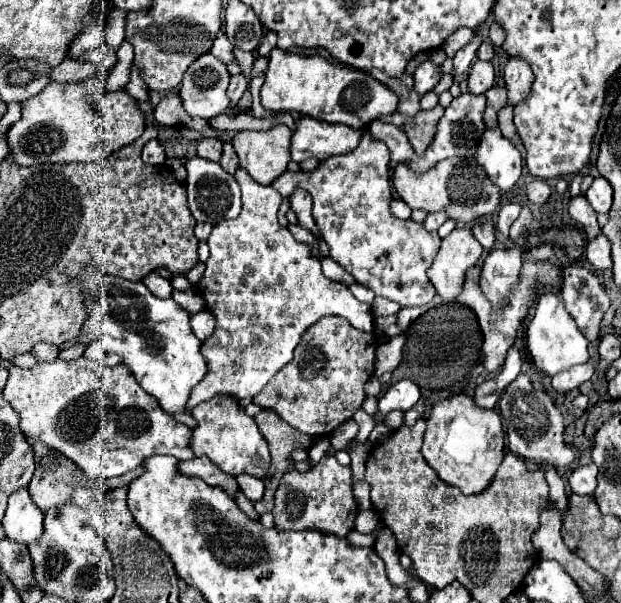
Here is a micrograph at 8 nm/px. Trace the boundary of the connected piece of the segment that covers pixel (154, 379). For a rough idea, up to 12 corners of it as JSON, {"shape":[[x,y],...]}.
{"shape":[[81,267],[87,319],[167,413],[205,375],[189,311]]}

